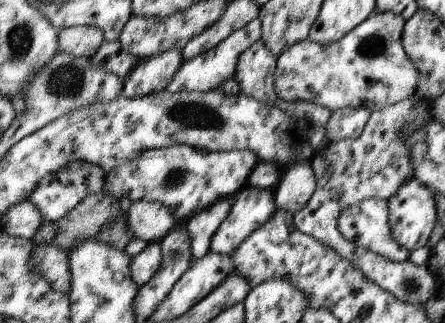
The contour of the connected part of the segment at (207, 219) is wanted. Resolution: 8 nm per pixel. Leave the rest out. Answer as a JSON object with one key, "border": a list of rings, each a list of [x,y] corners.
{"border":[[[233,198],[218,200],[188,220],[184,230],[191,240],[192,259],[202,258],[210,251],[210,238],[222,221],[230,214]]]}

